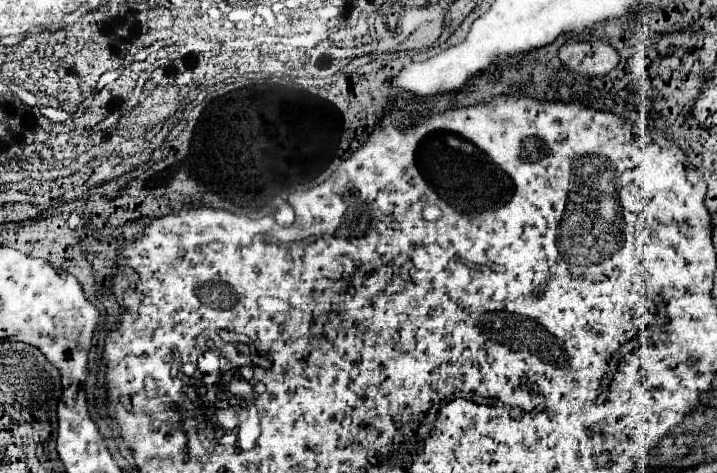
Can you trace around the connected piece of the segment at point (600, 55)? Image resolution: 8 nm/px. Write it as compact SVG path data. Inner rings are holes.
M569 38L559 50L559 58L571 72L583 76L609 74L619 62L617 48L603 42L601 38L595 40Z

